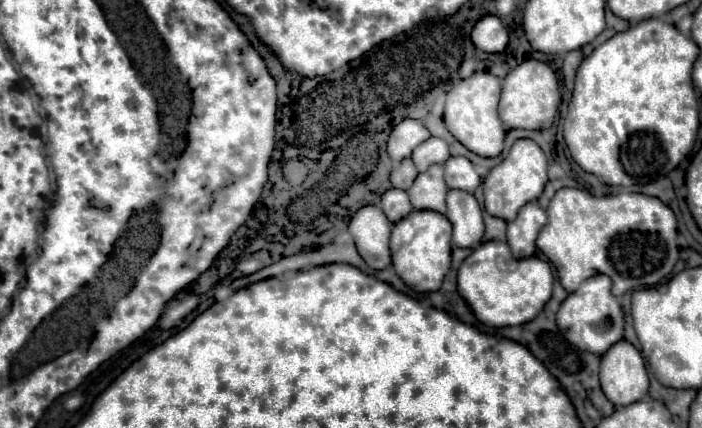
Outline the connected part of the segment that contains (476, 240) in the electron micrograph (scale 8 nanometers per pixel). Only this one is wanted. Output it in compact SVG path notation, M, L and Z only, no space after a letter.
M459 189L447 195L447 219L453 225L453 243L457 247L477 247L481 243L485 225L477 199Z

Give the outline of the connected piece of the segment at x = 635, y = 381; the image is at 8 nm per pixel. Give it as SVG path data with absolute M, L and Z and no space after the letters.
M617 341L603 357L599 369L601 389L613 405L641 401L649 391L649 375L641 353L629 341Z

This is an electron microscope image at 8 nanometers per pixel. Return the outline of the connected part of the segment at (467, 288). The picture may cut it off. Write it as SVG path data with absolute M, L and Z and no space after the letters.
M503 241L481 243L459 267L459 293L469 301L477 319L489 327L523 325L543 309L551 297L553 273L551 265L539 257L515 259Z

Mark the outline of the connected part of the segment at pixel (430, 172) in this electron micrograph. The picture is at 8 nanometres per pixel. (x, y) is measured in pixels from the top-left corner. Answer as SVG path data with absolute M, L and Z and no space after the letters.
M433 165L427 171L419 173L415 183L411 185L409 199L413 203L413 209L431 209L445 213L445 195L447 195L447 185L443 179L443 165Z

